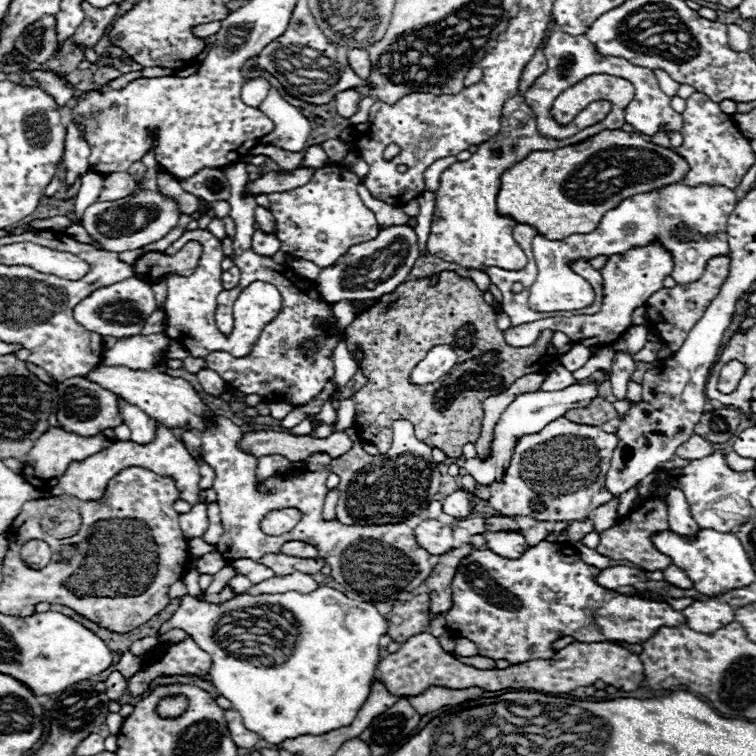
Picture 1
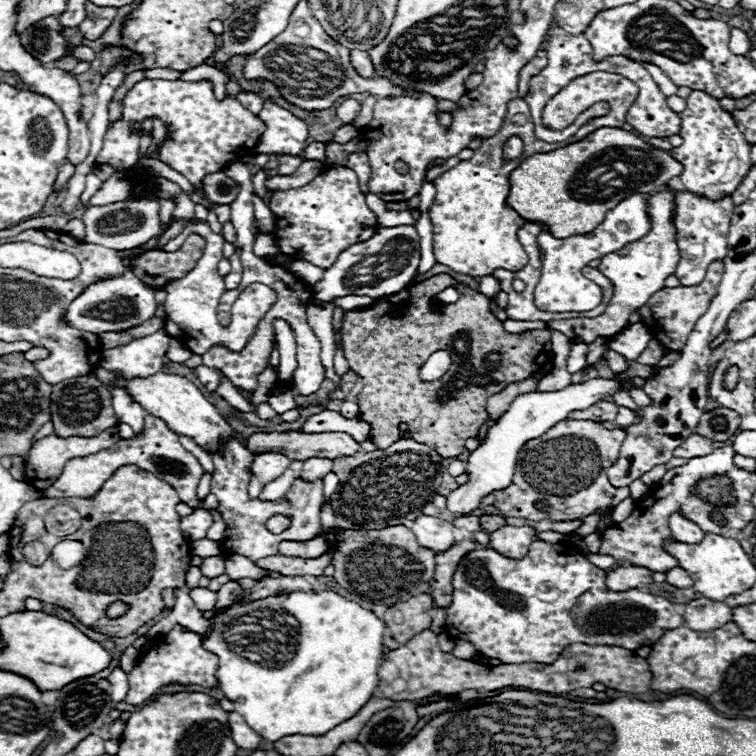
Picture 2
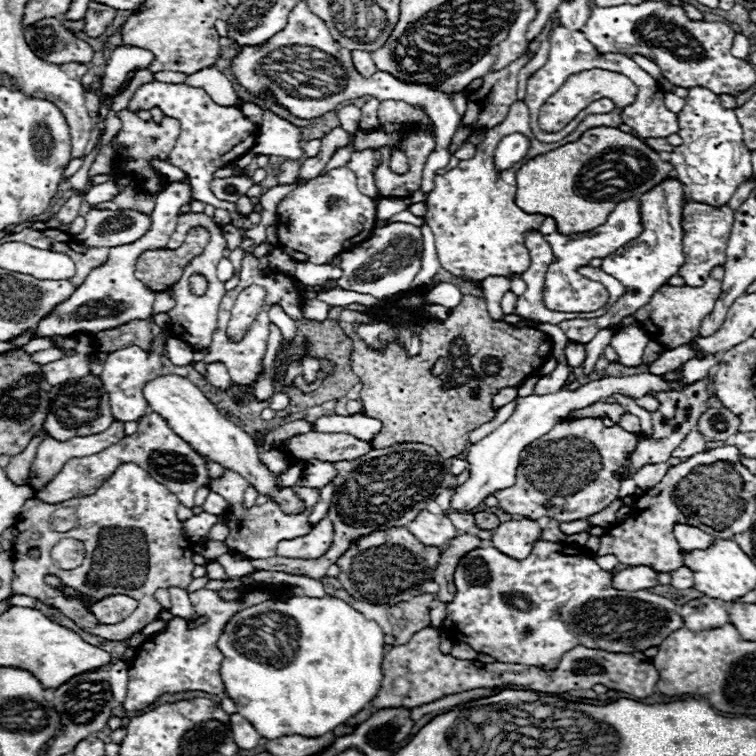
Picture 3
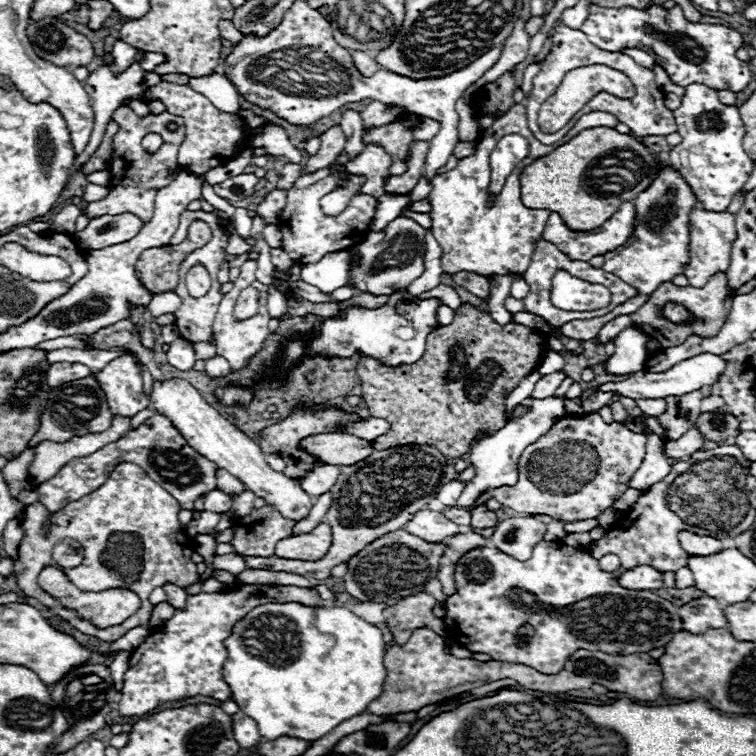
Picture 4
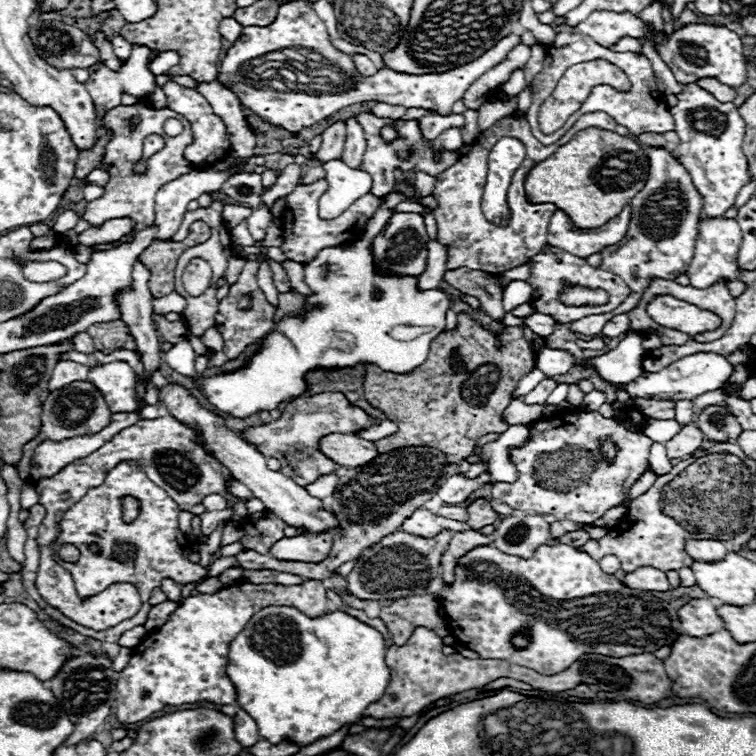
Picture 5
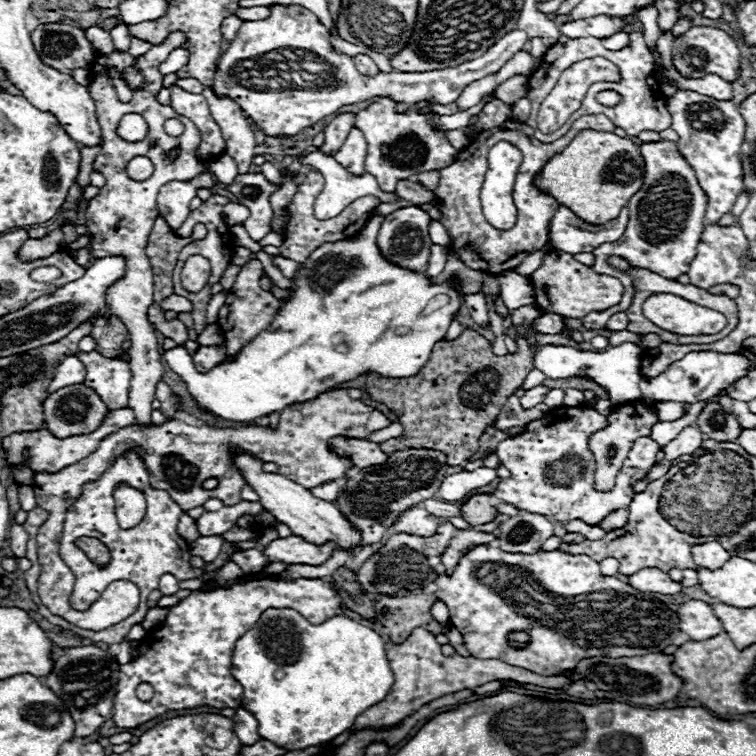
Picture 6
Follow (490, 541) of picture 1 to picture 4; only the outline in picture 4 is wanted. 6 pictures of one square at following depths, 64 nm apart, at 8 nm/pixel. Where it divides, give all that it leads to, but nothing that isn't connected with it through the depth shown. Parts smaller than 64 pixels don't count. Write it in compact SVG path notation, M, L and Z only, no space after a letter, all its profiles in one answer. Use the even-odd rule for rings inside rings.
M536 516L508 518L496 526L492 544L500 548L500 552L516 556L516 560L528 560L528 556L532 556L534 546L544 538L544 532L546 526L538 522Z

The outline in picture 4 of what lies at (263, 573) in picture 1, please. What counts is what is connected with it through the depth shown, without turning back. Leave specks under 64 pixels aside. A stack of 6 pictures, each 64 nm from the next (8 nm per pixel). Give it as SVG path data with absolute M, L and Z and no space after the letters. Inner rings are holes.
M224 554L224 556L214 556L214 568L216 568L216 570L226 570L226 572L238 576L240 572L244 572L244 570L248 568L248 564L244 562L242 556Z

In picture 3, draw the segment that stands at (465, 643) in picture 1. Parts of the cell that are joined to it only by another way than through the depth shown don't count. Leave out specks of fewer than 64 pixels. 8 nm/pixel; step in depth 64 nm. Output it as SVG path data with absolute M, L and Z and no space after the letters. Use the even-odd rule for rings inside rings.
M456 642L452 646L452 652L450 654L454 658L460 658L460 660L474 660L474 650L468 644L464 644L464 642Z

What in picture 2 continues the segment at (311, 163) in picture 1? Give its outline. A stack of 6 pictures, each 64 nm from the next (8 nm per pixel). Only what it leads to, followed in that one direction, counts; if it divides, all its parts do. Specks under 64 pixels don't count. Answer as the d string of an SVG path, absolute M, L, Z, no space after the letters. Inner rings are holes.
M312 142L306 146L304 154L302 154L304 160L320 160L320 162L326 162L326 152L324 152L324 144L320 142Z

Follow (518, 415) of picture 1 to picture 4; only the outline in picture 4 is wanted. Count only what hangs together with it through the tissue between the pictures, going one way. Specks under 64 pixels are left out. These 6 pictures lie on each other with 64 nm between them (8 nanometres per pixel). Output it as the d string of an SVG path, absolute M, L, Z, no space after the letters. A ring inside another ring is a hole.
M700 354L696 358L688 358L676 366L672 366L668 372L648 372L648 370L642 370L642 372L636 372L634 376L626 378L626 380L620 380L620 382L606 382L606 384L600 384L596 386L594 390L600 390L600 392L618 392L622 396L628 396L632 400L638 400L638 398L664 398L664 396L682 396L682 394L688 394L688 392L694 392L696 388L702 388L702 386L712 386L716 384L718 376L726 370L726 362L716 356L716 354ZM548 396L546 400L536 400L536 398L526 398L522 402L522 406L528 408L528 412L520 418L508 420L508 424L492 434L488 434L488 438L472 444L470 448L470 466L476 470L476 476L466 484L466 488L462 490L456 506L460 508L472 508L476 504L476 498L486 492L486 490L494 490L500 486L514 486L518 480L518 458L522 454L522 450L532 444L534 440L538 440L542 434L546 434L554 422L558 422L562 416L566 416L566 408L564 402L568 398L566 396Z

